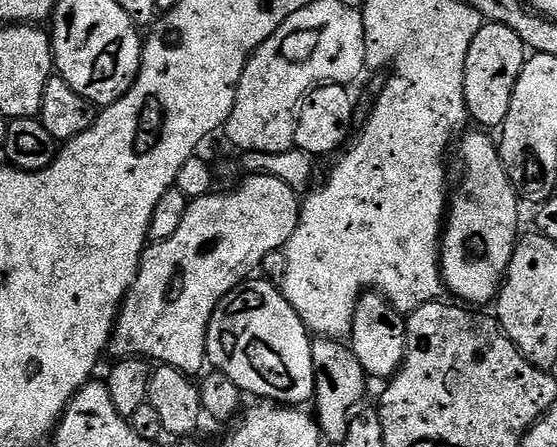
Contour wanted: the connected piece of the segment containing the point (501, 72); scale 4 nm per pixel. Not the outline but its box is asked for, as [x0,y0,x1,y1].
[465,22,527,129]

